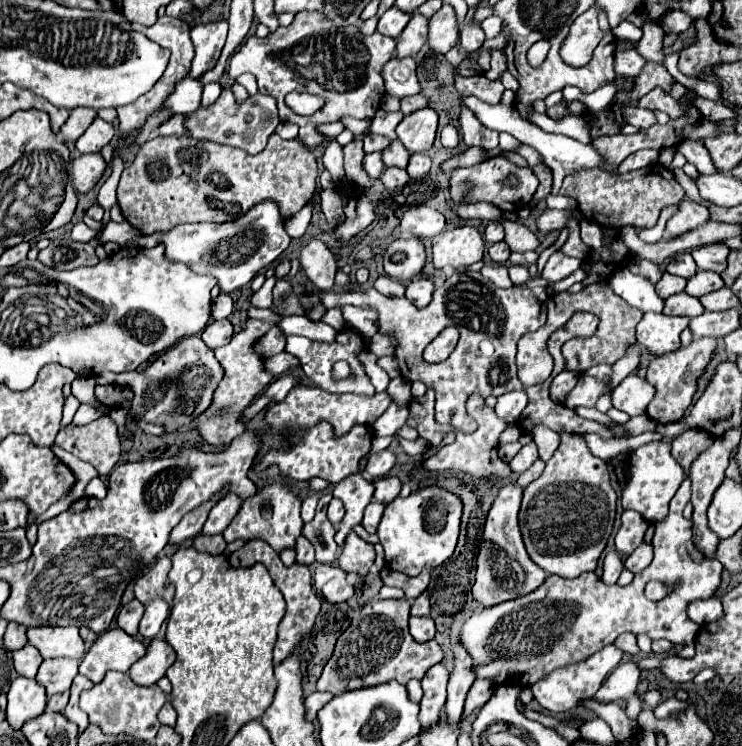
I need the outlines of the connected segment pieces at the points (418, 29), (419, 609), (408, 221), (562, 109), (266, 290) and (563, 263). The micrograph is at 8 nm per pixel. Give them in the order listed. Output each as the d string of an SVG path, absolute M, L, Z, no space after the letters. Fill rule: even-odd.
M413 14L403 34L397 38L397 58L415 56L423 48L423 44L427 42L427 26L429 26L427 18L423 18L421 14Z
M423 592L417 600L413 600L413 606L411 606L411 616L427 616L429 614L429 592Z
M415 206L401 218L401 232L415 238L433 238L445 230L445 216L427 206Z
M563 100L563 102L559 102L557 106L551 106L551 108L547 108L547 116L549 118L553 118L553 120L561 120L561 118L565 118L565 116L569 116L571 112L569 112L569 108L567 108L567 102Z
M275 276L267 278L265 284L261 286L261 290L257 290L257 292L253 294L251 304L257 306L257 308L271 308L271 304L273 304L273 286L275 286L275 282L277 282Z
M553 252L543 268L543 278L547 278L549 282L559 282L563 278L567 278L569 274L573 274L579 266L583 264L583 260L579 258L569 258L563 252Z

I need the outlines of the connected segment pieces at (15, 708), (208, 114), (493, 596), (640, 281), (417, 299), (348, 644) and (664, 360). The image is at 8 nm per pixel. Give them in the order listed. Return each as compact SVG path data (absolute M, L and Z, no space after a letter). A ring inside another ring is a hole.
M17 676L7 692L7 720L9 724L19 730L27 720L37 718L43 714L47 706L47 694L45 688L31 678Z
M223 90L217 102L213 102L211 106L199 106L195 112L185 116L185 128L189 136L195 136L197 140L211 140L217 144L235 146L249 154L259 154L265 148L277 124L279 124L279 114L275 98L259 92L239 104L231 90Z
M505 484L499 490L499 494L493 502L493 508L487 516L481 550L477 556L477 580L473 584L473 596L483 606L495 606L495 604L501 604L507 600L527 596L533 590L537 590L549 576L525 552L523 538L519 532L519 522L517 522L521 498L523 498L523 486Z
M627 267L618 268L611 276L611 288L627 304L631 304L643 312L661 312L663 310L663 300L657 296L655 284L651 284L645 276L629 272Z
M417 278L417 280L411 280L409 282L405 296L417 308L425 308L431 302L431 294L433 294L433 282L429 278Z
M373 600L361 608L351 626L339 636L331 660L325 664L317 682L319 692L343 694L347 690L377 686L389 680L407 684L411 678L421 680L425 672L443 660L441 646L433 642L419 644L409 634L407 600Z
M695 338L689 346L683 346L673 354L665 354L661 358L651 360L651 364L647 368L647 376L645 376L647 382L651 386L655 386L655 398L647 406L647 414L651 420L669 424L669 422L681 420L685 416L685 410L689 408L689 404L693 402L693 396L697 392L697 380L701 378L707 364L715 356L717 342L719 342L719 338Z

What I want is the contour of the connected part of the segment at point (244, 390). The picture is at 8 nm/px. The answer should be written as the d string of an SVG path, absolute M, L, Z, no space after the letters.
M247 320L243 330L233 334L233 340L215 350L215 356L223 368L223 378L213 394L213 402L211 406L199 414L199 418L195 418L193 428L199 432L199 436L211 444L211 446L221 446L221 444L231 444L235 436L243 434L247 428L247 422L241 422L243 412L251 406L251 402L275 380L275 376L271 372L265 370L265 360L253 350L255 342L265 336L269 332L269 328L273 328L275 322L263 322L263 320Z

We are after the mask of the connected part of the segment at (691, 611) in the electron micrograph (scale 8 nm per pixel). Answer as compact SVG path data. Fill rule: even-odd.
M709 598L709 600L697 600L697 602L691 602L691 606L687 606L687 616L703 626L707 622L713 622L713 620L719 620L723 616L723 608L721 608L721 602L719 598Z

